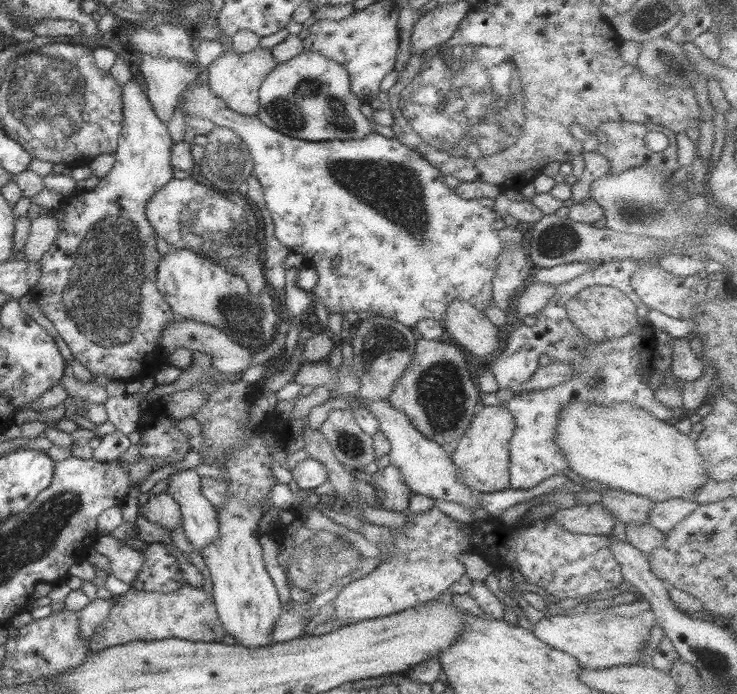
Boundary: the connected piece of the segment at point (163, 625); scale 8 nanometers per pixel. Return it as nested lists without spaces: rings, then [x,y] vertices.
[[[184,584],[180,589],[168,593],[148,592],[131,588],[120,595],[101,624],[101,631],[92,634],[89,650],[92,653],[132,641],[154,639],[180,639],[190,641],[222,642],[228,635],[218,618],[213,594],[208,594],[204,586],[194,587]]]

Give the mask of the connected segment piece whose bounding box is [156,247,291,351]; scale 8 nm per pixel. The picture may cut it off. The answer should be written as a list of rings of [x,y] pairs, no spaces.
[[[184,247],[161,256],[156,268],[156,287],[176,315],[196,320],[196,322],[212,324],[224,331],[228,338],[254,351],[262,350],[271,344],[276,338],[277,329],[282,320],[291,319],[286,308],[285,288],[272,292],[267,286],[260,295],[254,297],[246,281],[238,274]]]

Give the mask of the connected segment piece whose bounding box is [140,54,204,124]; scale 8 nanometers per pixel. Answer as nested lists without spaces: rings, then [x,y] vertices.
[[[142,54],[140,72],[144,74],[146,94],[158,119],[166,124],[171,120],[179,104],[180,92],[192,84],[203,69],[178,58],[153,58]]]

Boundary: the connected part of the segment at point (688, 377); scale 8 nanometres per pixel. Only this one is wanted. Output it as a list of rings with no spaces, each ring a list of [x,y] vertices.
[[[675,338],[671,341],[672,375],[685,381],[694,381],[702,376],[706,368],[699,355],[694,353],[687,338]]]

